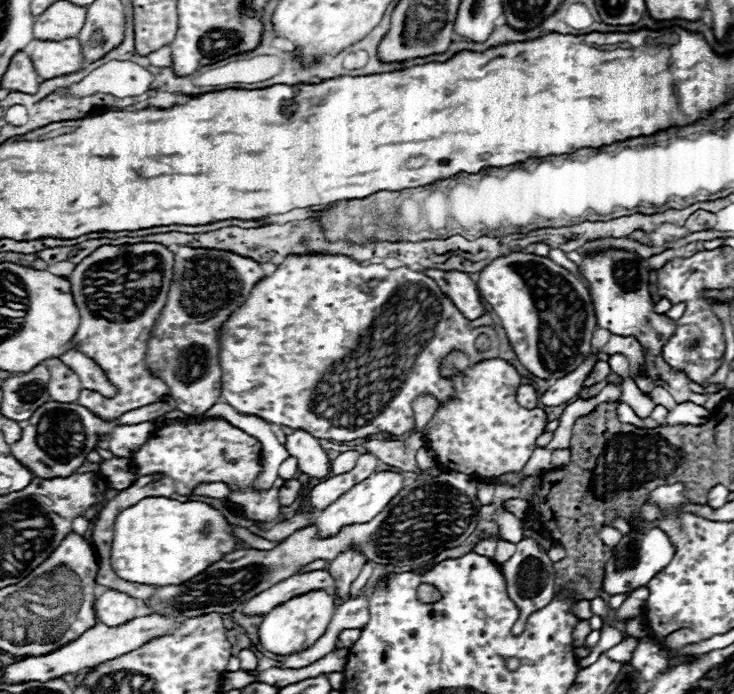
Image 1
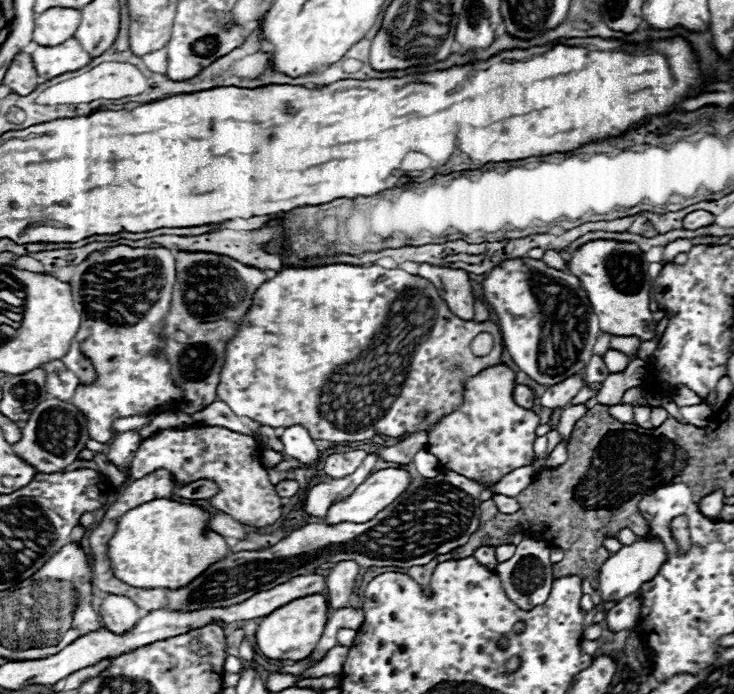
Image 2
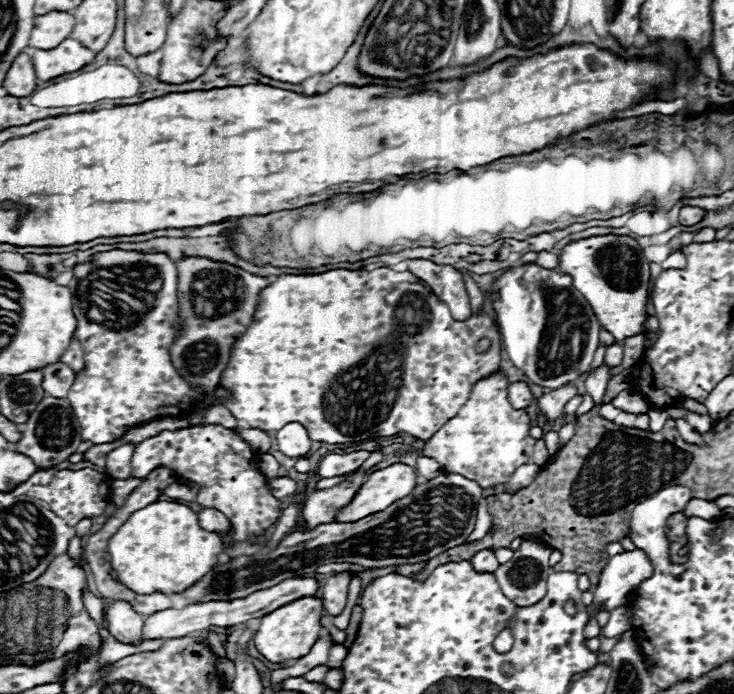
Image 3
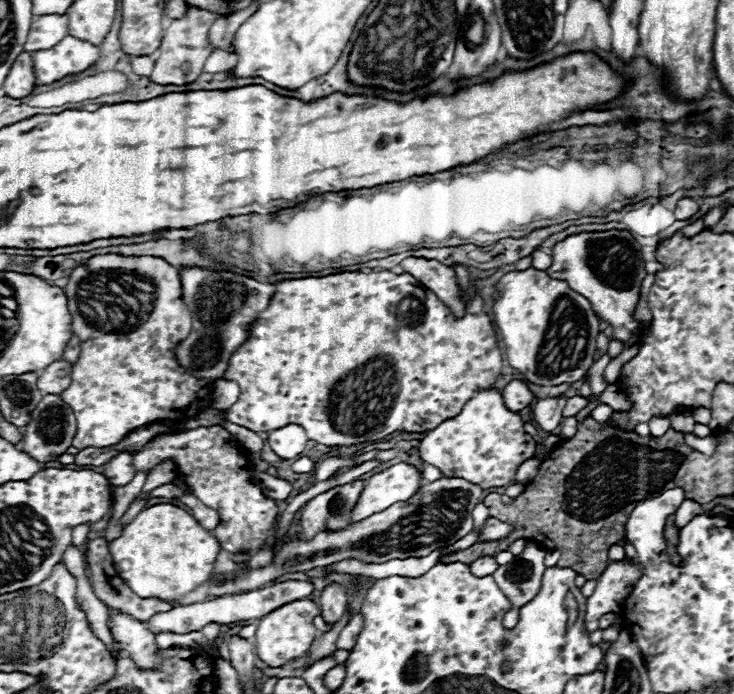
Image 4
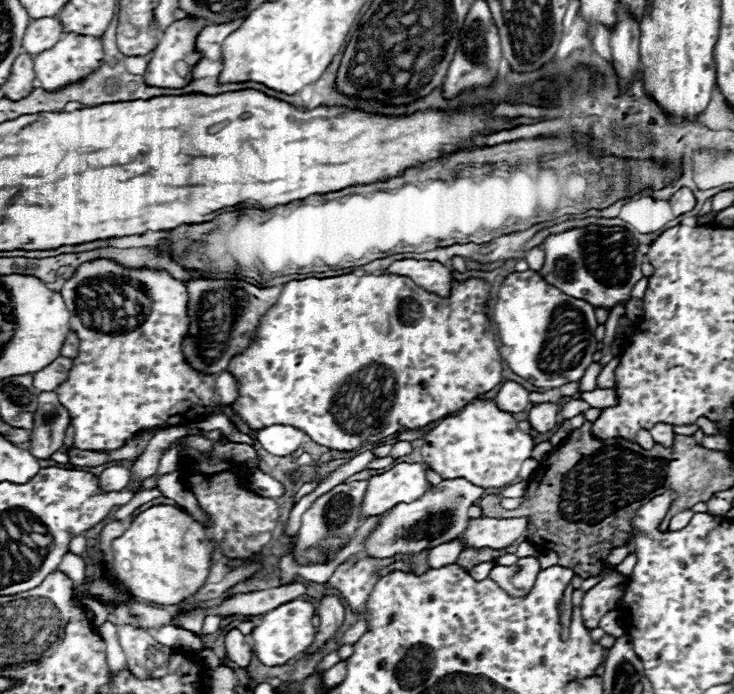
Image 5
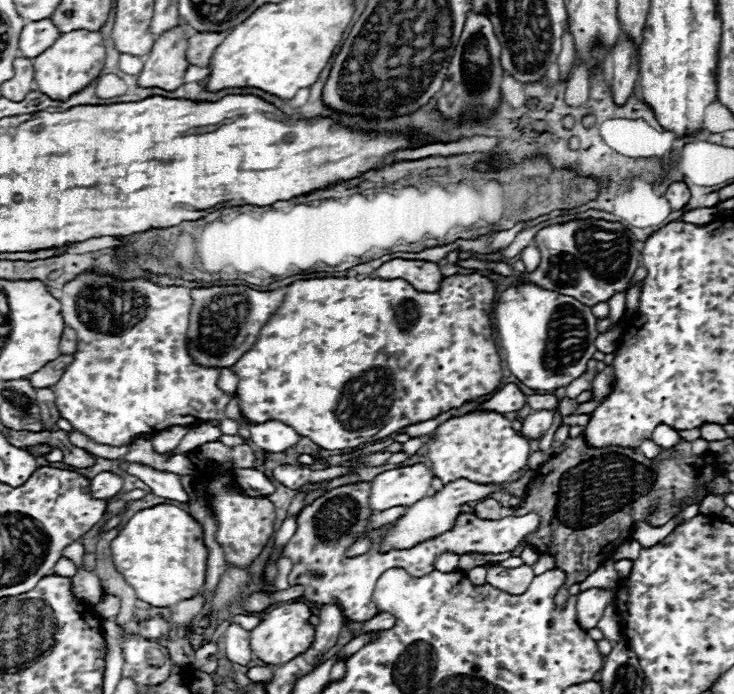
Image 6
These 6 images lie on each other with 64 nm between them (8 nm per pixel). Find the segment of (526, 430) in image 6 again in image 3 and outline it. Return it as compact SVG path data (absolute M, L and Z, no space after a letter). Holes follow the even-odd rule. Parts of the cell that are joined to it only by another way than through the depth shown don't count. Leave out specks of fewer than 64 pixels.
M568 384L568 386L560 386L544 396L538 398L538 408L540 412L548 418L548 420L556 420L564 414L564 404L574 398L578 394L578 388L574 384Z

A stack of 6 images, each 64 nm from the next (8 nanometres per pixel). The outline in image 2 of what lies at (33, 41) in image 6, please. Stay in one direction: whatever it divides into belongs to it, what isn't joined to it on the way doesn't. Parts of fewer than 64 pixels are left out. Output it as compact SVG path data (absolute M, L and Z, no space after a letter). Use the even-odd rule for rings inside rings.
M52 8L36 16L36 26L32 40L42 46L56 46L74 36L82 20L80 10L76 8Z

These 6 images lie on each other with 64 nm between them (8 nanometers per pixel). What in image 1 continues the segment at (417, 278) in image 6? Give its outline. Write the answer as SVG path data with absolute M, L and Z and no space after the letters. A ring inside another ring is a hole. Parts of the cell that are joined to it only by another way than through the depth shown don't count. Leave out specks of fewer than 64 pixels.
M426 270L424 274L428 274L430 278L436 280L436 284L440 286L440 290L444 294L448 294L448 298L456 304L456 308L468 318L468 320L476 320L480 318L486 308L482 304L482 298L478 294L476 284L470 280L468 274L452 270L452 272L444 272L444 270Z

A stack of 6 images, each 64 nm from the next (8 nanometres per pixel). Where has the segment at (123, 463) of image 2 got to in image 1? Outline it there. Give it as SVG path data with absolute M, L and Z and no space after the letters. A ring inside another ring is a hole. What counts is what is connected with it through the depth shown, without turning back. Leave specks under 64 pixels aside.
M142 422L132 426L116 426L108 436L110 452L118 458L130 458L154 432L154 422Z

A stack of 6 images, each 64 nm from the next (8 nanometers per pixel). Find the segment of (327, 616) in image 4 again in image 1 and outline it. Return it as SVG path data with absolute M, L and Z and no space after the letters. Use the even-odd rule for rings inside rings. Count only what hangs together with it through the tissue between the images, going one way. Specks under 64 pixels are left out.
M350 548L332 560L328 570L336 580L336 596L346 596L350 592L350 584L356 580L364 564L366 556L356 548Z

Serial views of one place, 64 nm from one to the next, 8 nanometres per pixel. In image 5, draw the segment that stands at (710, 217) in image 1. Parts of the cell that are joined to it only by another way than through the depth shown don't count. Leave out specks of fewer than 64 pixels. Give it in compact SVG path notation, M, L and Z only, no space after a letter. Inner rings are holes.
M680 188L672 198L670 198L670 206L674 210L676 216L682 216L686 212L690 212L696 206L696 198L688 188Z

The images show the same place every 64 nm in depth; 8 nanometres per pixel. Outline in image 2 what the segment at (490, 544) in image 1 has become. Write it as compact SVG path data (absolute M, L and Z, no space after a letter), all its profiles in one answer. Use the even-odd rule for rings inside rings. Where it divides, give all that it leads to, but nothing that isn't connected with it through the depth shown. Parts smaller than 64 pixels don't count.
M480 546L480 548L474 552L474 558L476 558L480 564L488 566L490 570L494 570L494 568L498 566L496 556L494 556L494 546Z

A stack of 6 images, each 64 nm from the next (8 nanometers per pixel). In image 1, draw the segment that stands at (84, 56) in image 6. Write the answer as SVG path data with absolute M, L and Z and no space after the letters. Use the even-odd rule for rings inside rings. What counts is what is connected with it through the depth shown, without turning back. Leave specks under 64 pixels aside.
M76 38L59 42L32 40L24 51L32 58L38 76L44 80L78 72L84 66L84 56Z

